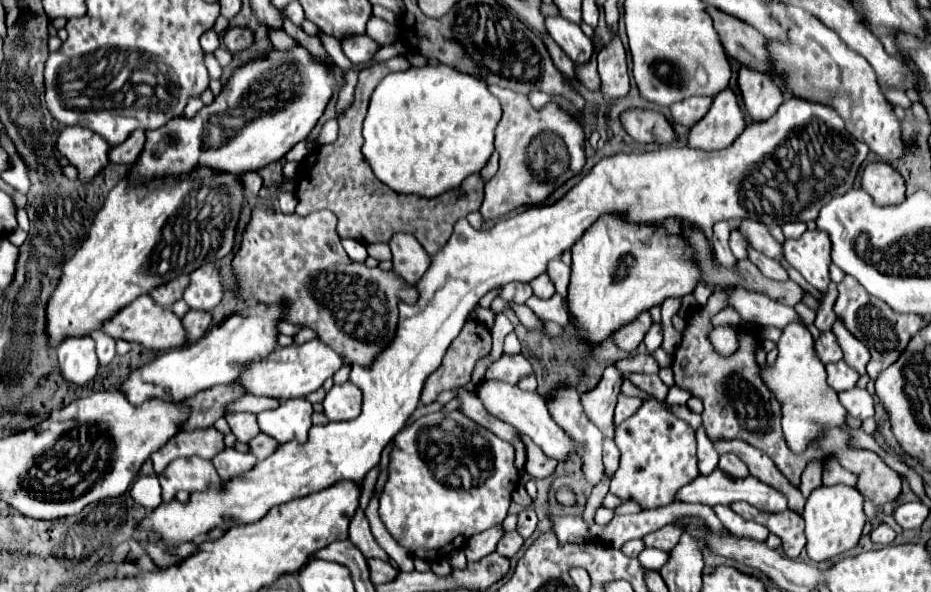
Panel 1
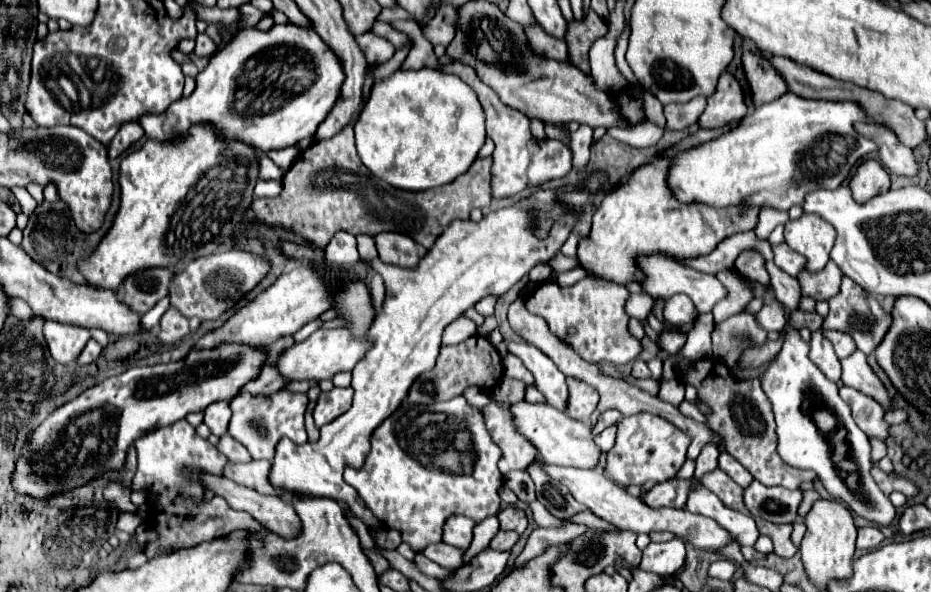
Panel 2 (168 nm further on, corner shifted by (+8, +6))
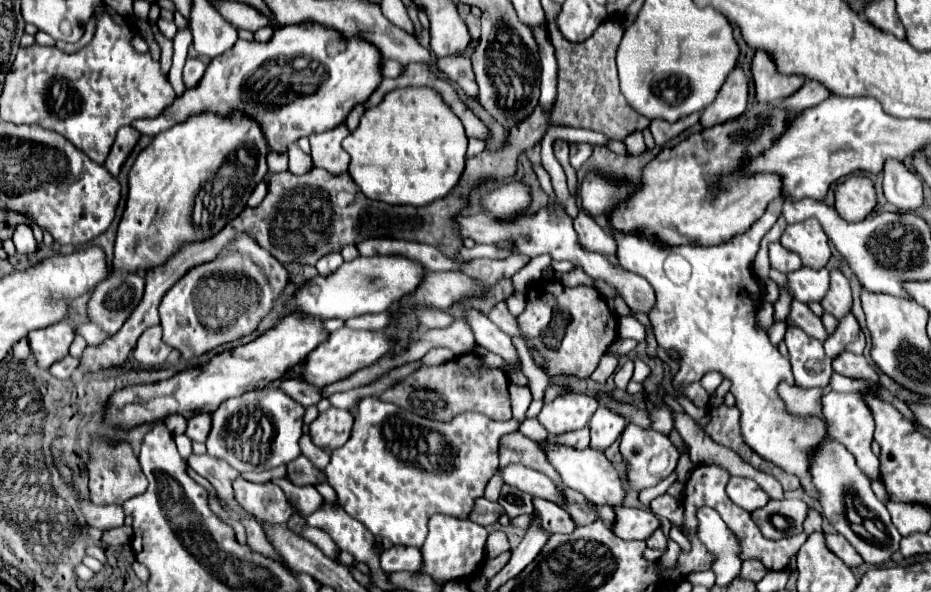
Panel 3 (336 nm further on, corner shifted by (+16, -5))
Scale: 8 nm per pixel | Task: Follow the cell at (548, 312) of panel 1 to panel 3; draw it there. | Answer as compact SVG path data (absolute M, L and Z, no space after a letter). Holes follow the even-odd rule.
M538 282L526 294L526 310L518 316L518 328L544 364L550 378L588 378L606 348L616 340L616 316L610 312L604 296L592 286L568 288L562 282Z

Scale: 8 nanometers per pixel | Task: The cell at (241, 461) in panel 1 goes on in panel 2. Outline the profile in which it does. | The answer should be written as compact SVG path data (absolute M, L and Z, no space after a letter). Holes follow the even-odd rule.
M248 461L248 463L226 463L224 467L224 475L240 485L246 485L250 489L256 489L258 493L272 493L278 497L284 497L284 493L280 493L280 489L272 489L272 485L268 485L268 469L270 469L270 461Z

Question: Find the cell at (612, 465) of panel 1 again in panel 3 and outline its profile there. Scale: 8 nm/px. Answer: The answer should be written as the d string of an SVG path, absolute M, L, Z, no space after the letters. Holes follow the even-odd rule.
M600 406L590 420L590 446L596 450L606 450L622 434L624 426L624 416L606 406Z

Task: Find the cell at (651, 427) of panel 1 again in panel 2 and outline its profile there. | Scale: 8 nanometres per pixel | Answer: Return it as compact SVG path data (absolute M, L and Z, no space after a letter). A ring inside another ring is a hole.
M638 413L622 417L616 427L616 445L606 457L606 473L614 483L622 487L642 485L646 481L662 483L672 479L684 465L690 437L676 429L670 421L664 421L662 417L656 417L652 413Z

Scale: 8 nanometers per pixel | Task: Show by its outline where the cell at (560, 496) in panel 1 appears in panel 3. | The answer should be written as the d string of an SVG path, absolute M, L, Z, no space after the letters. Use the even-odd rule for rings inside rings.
M534 498L534 508L540 512L540 522L548 534L570 534L576 526L572 518L554 502L544 498Z

